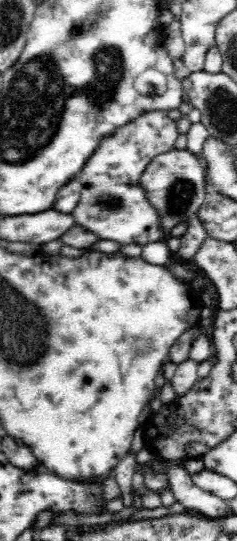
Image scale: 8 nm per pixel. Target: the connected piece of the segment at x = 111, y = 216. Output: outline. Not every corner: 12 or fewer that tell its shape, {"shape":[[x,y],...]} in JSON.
{"shape":[[151,110],[102,138],[77,177],[77,225],[103,240],[163,240],[142,186],[179,120]]}

